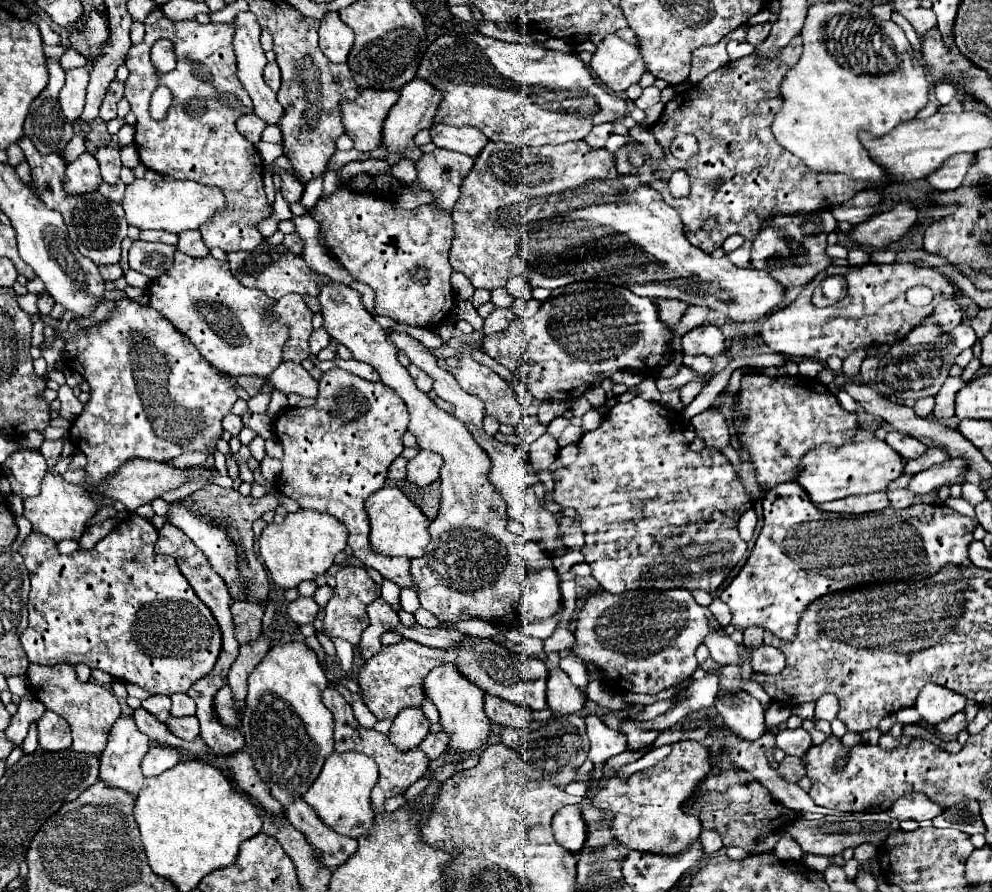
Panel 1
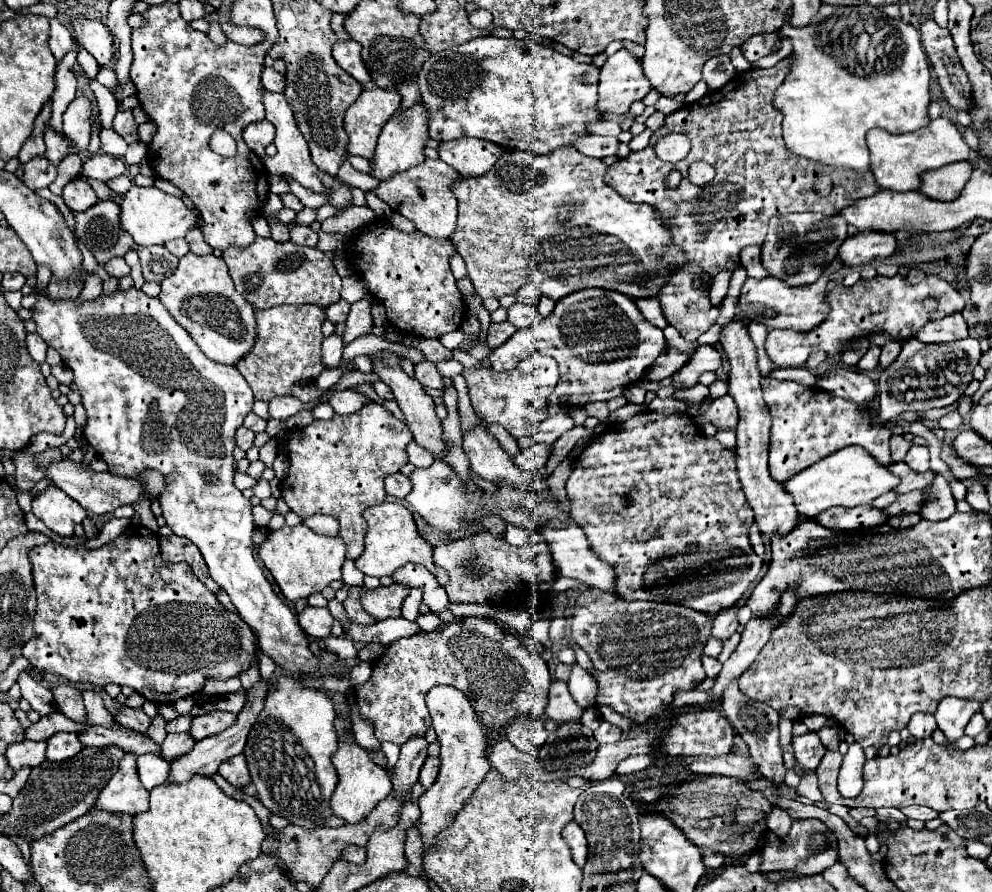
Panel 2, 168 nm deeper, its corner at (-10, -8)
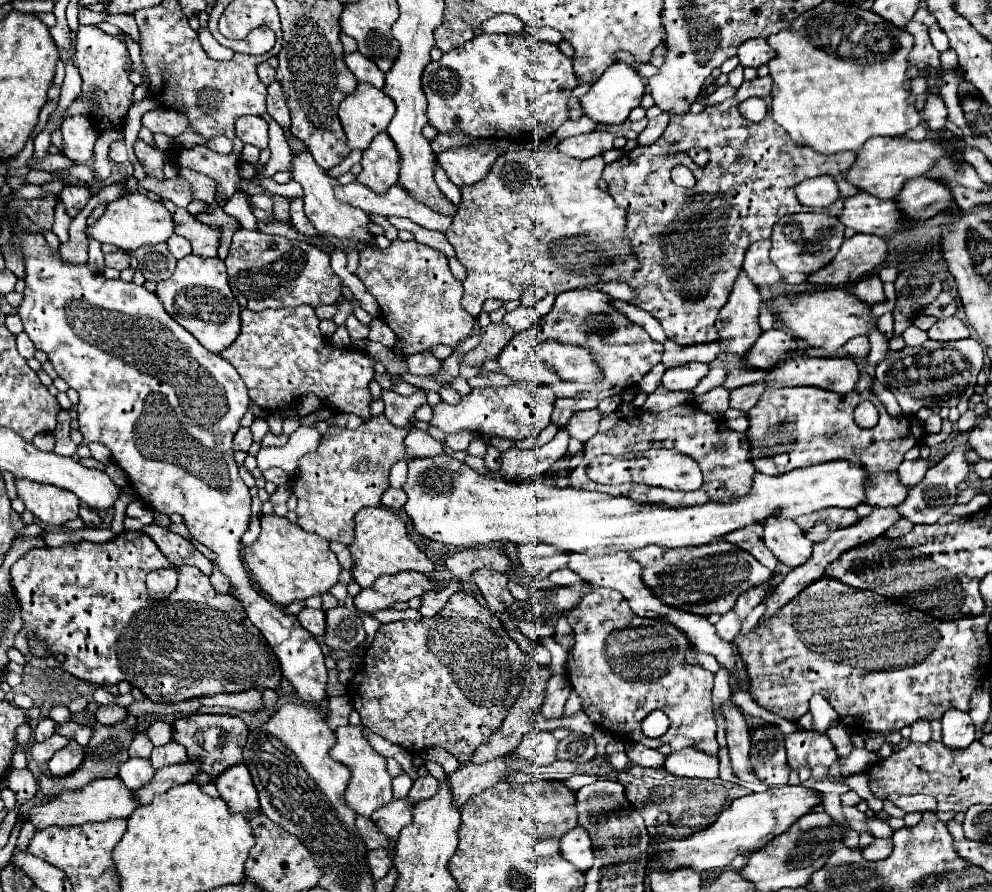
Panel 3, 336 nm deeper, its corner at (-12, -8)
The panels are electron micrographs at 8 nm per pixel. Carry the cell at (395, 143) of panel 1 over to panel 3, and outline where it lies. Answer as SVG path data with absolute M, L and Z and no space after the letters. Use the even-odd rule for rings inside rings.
M381 132L375 136L373 144L365 150L361 160L361 174L357 176L357 182L373 188L373 192L387 192L391 184L397 184L399 176L399 154L395 150L393 140Z

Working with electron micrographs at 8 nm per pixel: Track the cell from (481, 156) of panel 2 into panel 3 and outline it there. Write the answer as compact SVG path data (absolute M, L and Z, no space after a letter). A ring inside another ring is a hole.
M473 140L473 144L467 148L437 154L437 162L443 166L449 180L461 188L483 180L499 154L501 152L497 152L497 148L493 148L491 142Z

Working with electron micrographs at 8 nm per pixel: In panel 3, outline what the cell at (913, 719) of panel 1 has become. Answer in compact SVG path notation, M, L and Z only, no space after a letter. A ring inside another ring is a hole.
M917 720L913 726L911 726L911 742L929 742L931 740L931 722Z

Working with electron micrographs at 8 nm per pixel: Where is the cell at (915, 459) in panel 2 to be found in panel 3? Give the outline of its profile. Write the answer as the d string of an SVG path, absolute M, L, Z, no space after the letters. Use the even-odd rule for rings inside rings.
M915 460L915 462L901 462L901 466L897 468L897 474L899 474L899 482L907 488L913 488L915 484L919 484L927 472L929 464L927 460Z

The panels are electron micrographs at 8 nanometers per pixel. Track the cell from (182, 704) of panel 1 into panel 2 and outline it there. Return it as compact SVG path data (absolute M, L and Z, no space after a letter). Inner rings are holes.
M183 714L183 716L179 716L177 720L171 720L169 724L167 724L167 732L189 732L189 724L193 722L193 716L189 716L189 714Z

